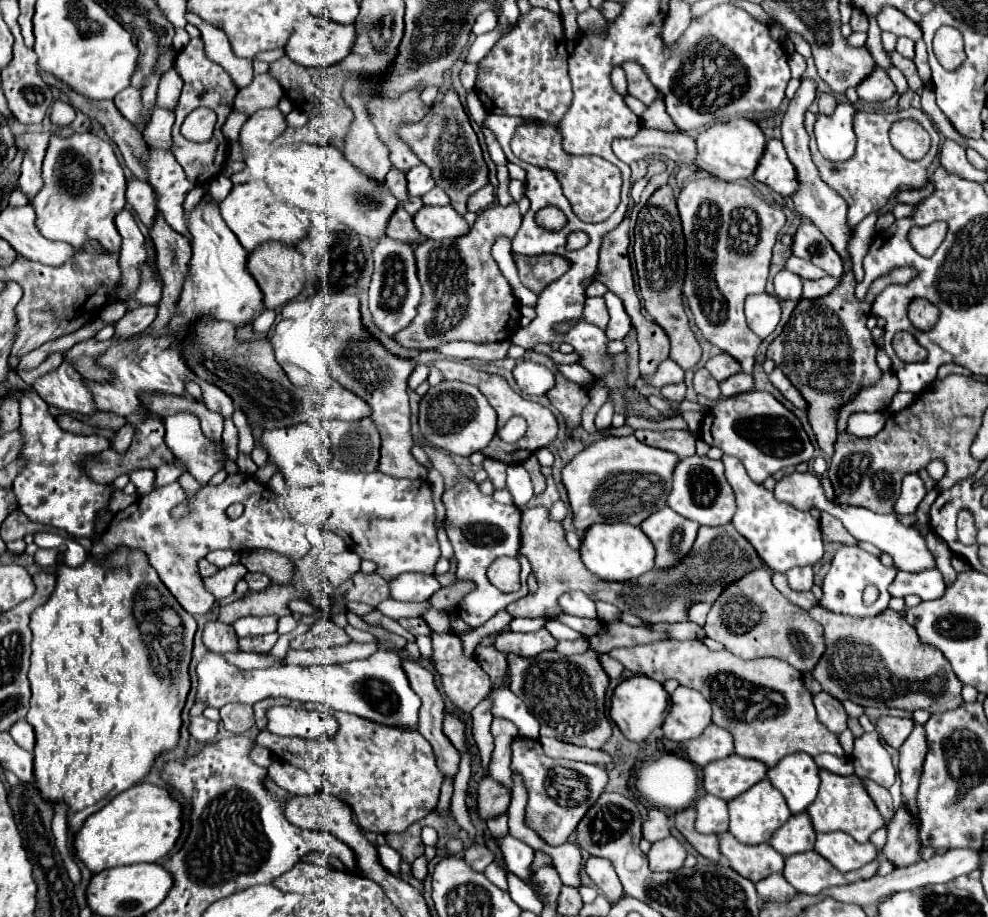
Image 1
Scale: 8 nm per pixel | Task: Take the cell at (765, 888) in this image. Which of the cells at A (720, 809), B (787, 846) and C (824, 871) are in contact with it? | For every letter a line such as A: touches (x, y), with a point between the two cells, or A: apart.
A: apart
B: apart
C: touches (788, 882)

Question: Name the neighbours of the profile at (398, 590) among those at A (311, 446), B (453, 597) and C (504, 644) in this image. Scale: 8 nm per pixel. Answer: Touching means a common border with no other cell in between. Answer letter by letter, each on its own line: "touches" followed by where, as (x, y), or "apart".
A: touches (410, 572)
B: touches (434, 593)
C: apart

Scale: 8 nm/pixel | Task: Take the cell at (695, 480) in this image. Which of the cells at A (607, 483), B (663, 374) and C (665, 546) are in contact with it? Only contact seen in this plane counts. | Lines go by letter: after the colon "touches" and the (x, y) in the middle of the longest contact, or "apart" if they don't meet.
A: touches (672, 482)
B: apart
C: touches (683, 516)

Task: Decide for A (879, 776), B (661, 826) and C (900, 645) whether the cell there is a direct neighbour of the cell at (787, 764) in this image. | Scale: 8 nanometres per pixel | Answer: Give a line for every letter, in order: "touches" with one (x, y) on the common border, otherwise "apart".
A: apart
B: apart
C: apart

